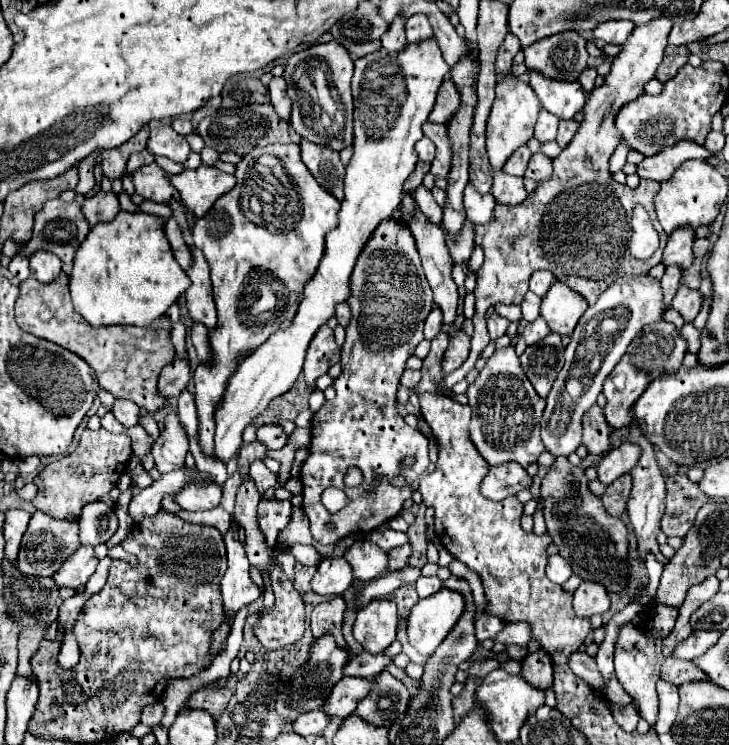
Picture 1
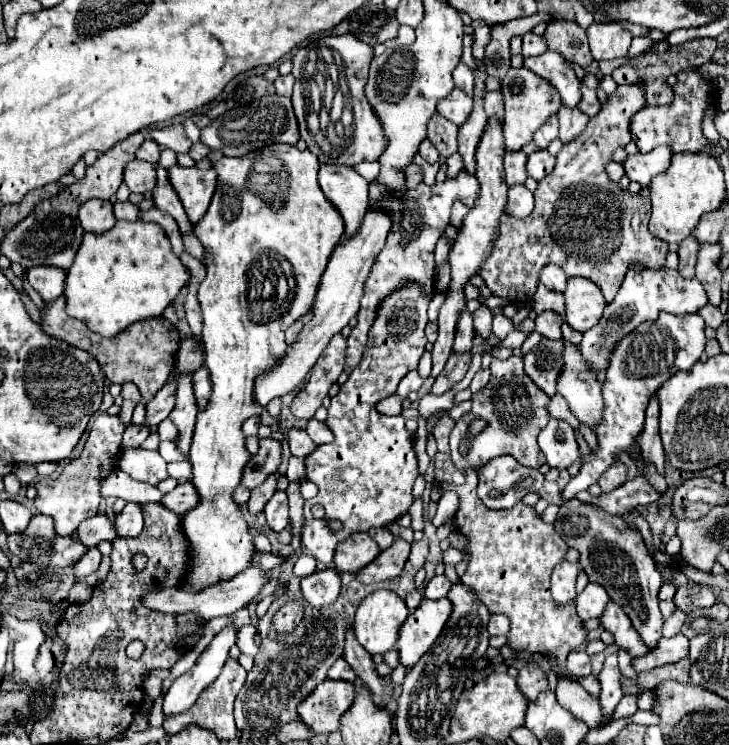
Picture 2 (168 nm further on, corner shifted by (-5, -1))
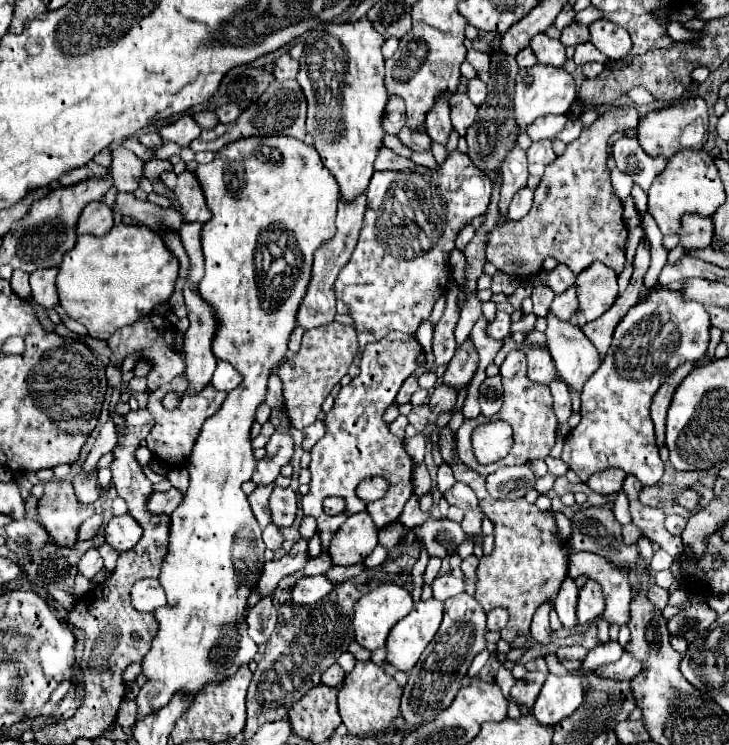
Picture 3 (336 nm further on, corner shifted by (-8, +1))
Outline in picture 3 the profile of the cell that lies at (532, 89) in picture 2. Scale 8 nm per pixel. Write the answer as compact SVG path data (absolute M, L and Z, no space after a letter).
M537 63L529 69L521 69L519 75L517 75L517 83L515 83L515 119L517 119L519 127L525 129L537 117L543 117L543 115L549 115L549 113L551 115L567 113L571 103L575 101L575 97L577 97L577 85L575 85L575 79L569 71Z

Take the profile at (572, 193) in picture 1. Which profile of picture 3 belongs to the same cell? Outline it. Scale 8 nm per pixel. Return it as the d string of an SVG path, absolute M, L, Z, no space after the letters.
M615 107L605 111L591 127L585 127L581 135L567 145L565 153L559 155L541 177L533 207L521 221L507 221L507 225L495 227L487 235L487 259L503 273L513 275L519 283L529 281L543 265L547 255L557 257L559 263L567 265L575 275L579 275L583 269L587 269L591 263L601 261L607 267L615 269L615 273L621 273L625 267L625 241L627 241L627 229L623 223L623 205L615 197L609 181L609 169L607 169L607 139L613 131L625 131L637 127L637 111L635 107Z

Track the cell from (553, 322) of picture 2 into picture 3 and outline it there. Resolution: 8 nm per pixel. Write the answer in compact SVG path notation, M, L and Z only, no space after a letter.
M575 285L569 287L565 293L557 295L557 297L553 299L553 303L551 303L551 311L553 311L559 319L563 319L563 321L571 319L571 315L573 315L577 309L579 309L579 301L577 301L577 289L575 289Z

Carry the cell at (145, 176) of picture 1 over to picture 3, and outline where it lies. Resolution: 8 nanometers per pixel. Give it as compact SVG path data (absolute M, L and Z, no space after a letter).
M117 145L111 149L109 173L117 191L135 191L143 175L143 161L129 149Z

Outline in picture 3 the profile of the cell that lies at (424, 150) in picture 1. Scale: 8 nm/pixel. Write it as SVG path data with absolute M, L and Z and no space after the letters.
M403 127L403 129L397 133L397 137L399 137L399 141L401 141L405 147L409 147L411 151L427 151L427 149L431 149L431 139L429 139L429 135L425 135L423 131L417 133L417 131L409 129L409 127Z

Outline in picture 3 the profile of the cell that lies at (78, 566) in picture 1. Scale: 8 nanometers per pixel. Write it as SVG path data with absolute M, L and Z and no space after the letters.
M89 549L89 551L81 557L77 569L79 569L79 573L85 575L87 579L93 579L93 577L103 569L103 559L101 559L99 551L97 551L97 549Z

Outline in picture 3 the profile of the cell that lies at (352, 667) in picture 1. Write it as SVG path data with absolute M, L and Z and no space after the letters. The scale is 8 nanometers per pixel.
M331 665L323 675L321 675L321 683L327 685L327 687L339 687L343 683L343 677L345 677L345 671L339 667L339 665Z

